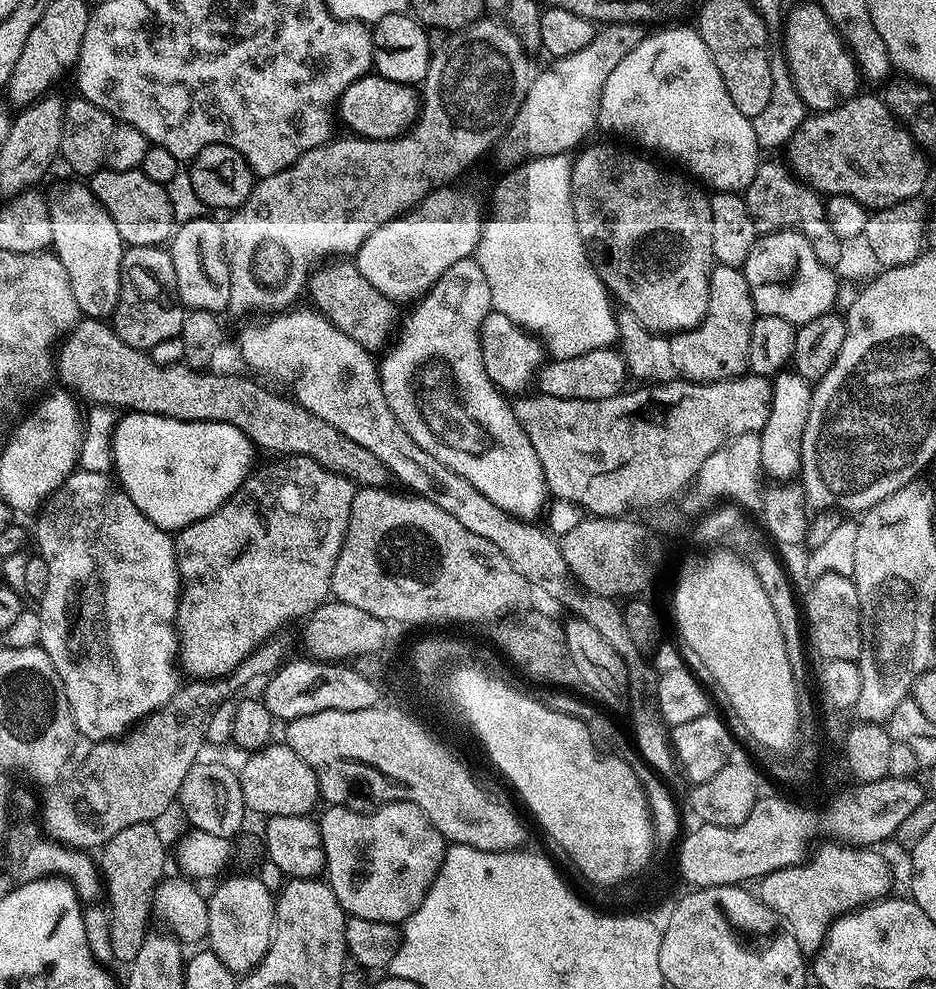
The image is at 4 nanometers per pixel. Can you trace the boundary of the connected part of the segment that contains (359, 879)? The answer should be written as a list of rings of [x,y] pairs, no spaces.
[[[394,800],[384,802],[379,805],[377,812],[368,812],[363,816],[360,812],[348,808],[344,804],[333,804],[325,807],[325,812],[318,816],[320,825],[320,833],[322,834],[322,846],[326,850],[326,883],[334,890],[334,894],[338,898],[338,902],[344,907],[348,916],[357,916],[358,918],[370,918],[370,922],[386,922],[397,926],[403,925],[405,920],[409,920],[418,910],[420,903],[426,898],[426,894],[430,890],[430,886],[434,882],[434,878],[438,874],[438,870],[444,861],[446,851],[446,841],[444,835],[441,834],[430,822],[430,818],[426,818],[426,814],[418,807],[414,806],[408,800]]]

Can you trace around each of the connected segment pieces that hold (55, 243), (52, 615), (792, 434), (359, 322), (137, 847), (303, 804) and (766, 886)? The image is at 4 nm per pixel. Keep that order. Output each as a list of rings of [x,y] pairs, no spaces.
[[[68,184],[65,188],[60,188],[56,192],[56,197],[49,199],[48,203],[48,219],[50,221],[50,248],[55,256],[62,262],[62,266],[66,266],[66,278],[70,278],[70,290],[74,290],[74,302],[78,302],[81,313],[85,317],[94,320],[104,320],[111,317],[113,310],[116,308],[118,294],[120,293],[120,267],[122,266],[122,258],[124,257],[125,243],[118,234],[118,226],[114,222],[114,218],[110,218],[110,214],[100,205],[100,199],[92,194],[91,187],[80,184]]]
[[[77,469],[67,477],[58,491],[49,496],[47,502],[39,509],[36,518],[36,544],[40,547],[37,548],[38,554],[48,567],[45,594],[38,600],[38,611],[42,622],[39,647],[44,649],[50,662],[54,662],[54,670],[58,670],[58,678],[62,678],[62,686],[70,702],[77,733],[83,739],[85,736],[88,742],[117,739],[129,726],[135,725],[149,713],[156,712],[163,704],[170,702],[178,687],[176,681],[178,668],[174,661],[178,652],[178,637],[174,629],[174,621],[176,601],[180,599],[182,582],[176,570],[176,545],[173,537],[154,522],[150,522],[150,518],[146,518],[146,514],[138,510],[138,506],[134,505],[133,500],[126,495],[119,483],[104,472]]]
[[[785,370],[772,380],[772,405],[766,426],[758,433],[762,446],[762,469],[776,482],[799,477],[802,434],[806,430],[806,418],[810,414],[813,385],[802,379],[795,370]]]
[[[332,262],[317,267],[309,277],[306,292],[309,297],[312,295],[313,302],[317,304],[313,305],[335,328],[354,338],[354,342],[358,342],[358,346],[368,352],[379,353],[379,348],[391,338],[392,331],[396,328],[397,305],[374,290],[374,286],[370,286],[370,282],[366,282],[366,278],[362,278],[356,269],[355,263]]]
[[[155,823],[151,824],[135,824],[134,826],[126,826],[126,830],[118,830],[118,834],[114,834],[114,838],[110,838],[110,842],[106,842],[103,848],[99,849],[98,852],[98,867],[99,873],[102,877],[103,891],[108,894],[108,900],[106,899],[106,907],[111,913],[109,918],[110,922],[110,945],[113,951],[113,961],[116,964],[120,963],[121,966],[127,966],[134,962],[134,958],[138,958],[138,950],[142,950],[142,942],[150,934],[150,928],[148,928],[148,916],[150,920],[150,915],[152,912],[152,893],[156,891],[156,885],[160,883],[161,880],[165,879],[166,871],[164,872],[164,840],[160,837],[160,832],[156,829],[157,825]]]
[[[269,742],[264,747],[258,749],[257,752],[245,755],[243,758],[244,765],[238,768],[240,777],[240,789],[242,790],[242,798],[244,799],[245,809],[261,812],[264,818],[269,816],[306,816],[309,815],[315,806],[316,800],[321,799],[320,787],[316,781],[316,771],[307,764],[302,758],[298,758],[298,754],[294,754],[294,750],[288,748],[287,743]]]
[[[828,842],[817,847],[803,864],[779,868],[776,872],[771,872],[769,876],[763,877],[758,887],[760,887],[758,889],[760,901],[779,914],[790,930],[790,934],[794,934],[794,942],[798,942],[800,949],[805,954],[816,954],[823,948],[829,929],[841,916],[855,912],[863,908],[865,904],[874,904],[877,900],[883,900],[891,893],[888,891],[892,888],[892,868],[880,850],[873,850],[868,846],[849,846],[839,842]]]

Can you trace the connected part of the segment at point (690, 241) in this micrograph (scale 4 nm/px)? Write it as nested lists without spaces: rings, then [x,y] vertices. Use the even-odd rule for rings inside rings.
[[[589,143],[579,153],[579,155],[581,154],[580,157],[575,157],[572,160],[572,205],[574,206],[574,218],[578,222],[580,237],[589,245],[597,244],[600,248],[608,248],[609,260],[605,262],[604,268],[602,267],[602,279],[605,288],[615,299],[617,296],[624,303],[623,307],[627,312],[634,314],[634,318],[638,318],[638,322],[648,332],[655,332],[657,334],[691,332],[693,328],[697,328],[706,318],[708,295],[710,294],[710,274],[714,267],[714,257],[712,254],[714,222],[710,214],[708,196],[705,193],[700,193],[699,190],[701,191],[701,189],[691,179],[685,178],[683,175],[680,175],[681,177],[675,176],[674,173],[667,172],[664,168],[659,168],[654,161],[647,160],[647,158],[652,159],[647,155],[644,155],[645,157],[635,156],[634,153],[627,152],[624,148],[615,148],[612,144],[591,144]]]

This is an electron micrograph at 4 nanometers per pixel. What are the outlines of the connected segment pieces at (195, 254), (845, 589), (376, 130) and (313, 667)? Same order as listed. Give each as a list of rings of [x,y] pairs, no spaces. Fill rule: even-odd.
[[[218,219],[216,220],[188,220],[184,225],[177,227],[175,231],[172,233],[172,239],[170,241],[170,251],[172,254],[172,271],[170,273],[171,279],[176,279],[176,284],[174,283],[174,295],[177,300],[180,301],[181,305],[185,309],[194,310],[194,311],[208,311],[213,312],[215,314],[222,313],[221,311],[225,311],[228,308],[228,302],[230,300],[230,268],[228,263],[224,258],[224,243],[222,242],[222,230],[224,229],[223,223]]]
[[[828,572],[811,581],[808,593],[802,596],[802,616],[808,619],[808,636],[816,647],[821,661],[846,658],[859,661],[862,637],[860,635],[860,603],[851,575]]]
[[[369,74],[346,86],[338,101],[338,116],[356,131],[353,133],[357,137],[365,140],[394,140],[416,123],[421,103],[421,97],[413,85],[390,82],[381,76]]]
[[[311,658],[303,659],[281,663],[278,669],[267,677],[268,685],[264,688],[262,699],[272,717],[277,721],[297,720],[306,714],[318,714],[322,710],[366,710],[377,707],[381,703],[381,685],[376,684],[371,675],[363,677],[353,666],[344,662],[319,662]]]

